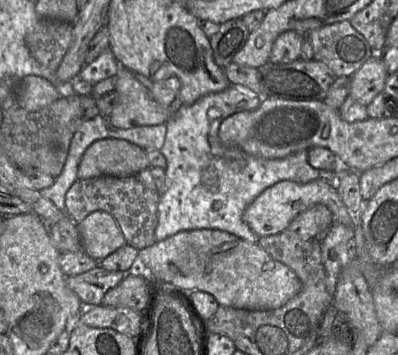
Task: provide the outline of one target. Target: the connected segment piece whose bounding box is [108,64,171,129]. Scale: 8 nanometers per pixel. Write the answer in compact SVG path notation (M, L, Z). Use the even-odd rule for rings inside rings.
M119 64L116 77L114 91L119 95L119 103L108 117L110 124L128 129L155 126L169 120L169 112L152 98L149 90L135 78L131 70Z

